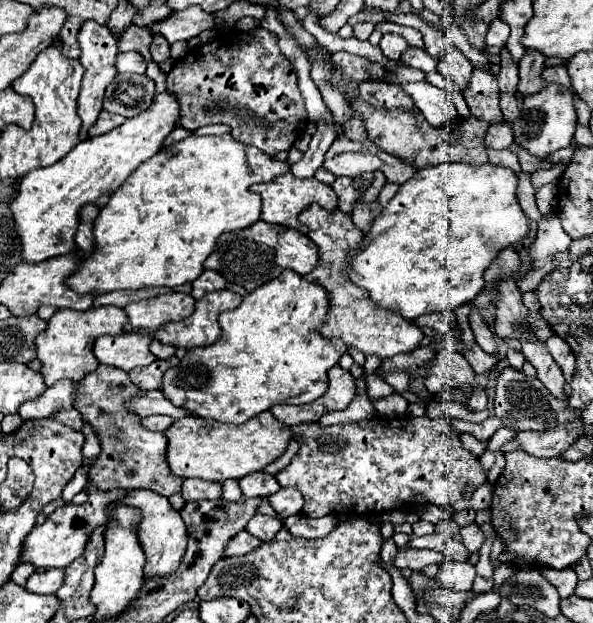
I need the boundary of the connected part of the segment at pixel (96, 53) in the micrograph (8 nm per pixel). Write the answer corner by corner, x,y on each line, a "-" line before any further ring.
93,20
85,22
85,26
81,26
79,34
79,48
81,48
81,56
79,62
85,68
85,78
83,78
83,86
81,86
81,94
77,100
77,112
83,120
83,128
81,128
81,138
87,138
87,130
95,124
99,112
101,112
101,102
103,102
103,94
107,84
117,76
117,68
115,68
115,58
117,58
117,42
111,36
111,32
107,30
107,26
101,26

